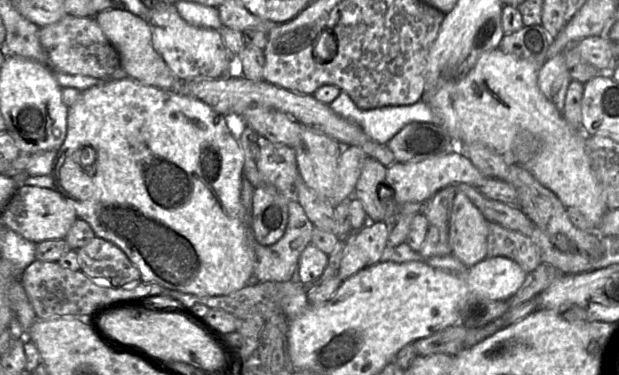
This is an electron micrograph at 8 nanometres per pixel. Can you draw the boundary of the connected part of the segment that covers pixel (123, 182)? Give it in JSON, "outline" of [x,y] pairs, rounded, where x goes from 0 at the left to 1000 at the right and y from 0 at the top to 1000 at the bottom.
{"outline":[[[205,203],[200,211],[176,213],[170,224],[149,229],[136,243],[131,243],[129,259],[124,264],[124,269],[110,288],[108,355],[99,392],[92,403],[82,469],[86,472],[87,483],[87,504],[92,507],[99,523],[120,555],[124,579],[134,584],[147,603],[155,632],[165,635],[195,664],[195,669],[199,669],[207,685],[210,699],[225,720],[229,752],[252,755],[275,773],[318,789],[359,789],[389,773],[409,747],[407,675],[397,643],[397,608],[393,603],[393,557],[388,541],[389,491],[394,475],[393,440],[394,413],[386,373],[380,368],[372,349],[362,307],[347,296],[336,277],[317,261],[275,237],[260,237],[249,229],[231,227]]]}

